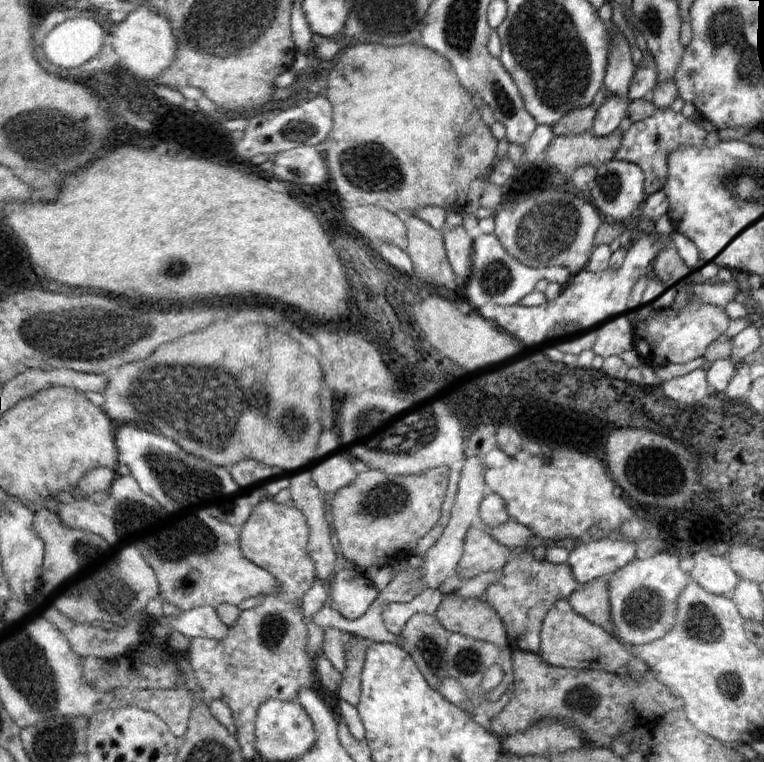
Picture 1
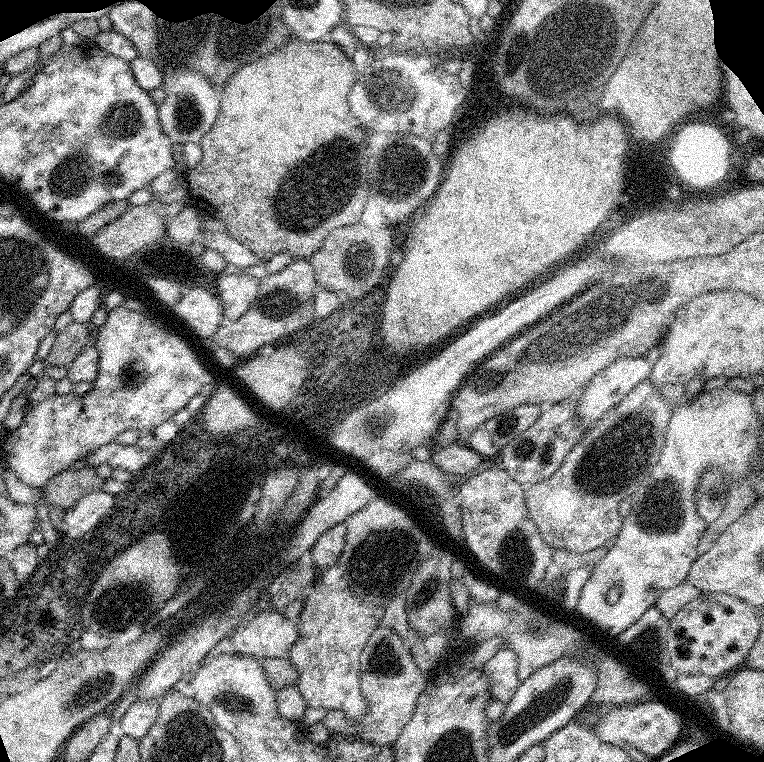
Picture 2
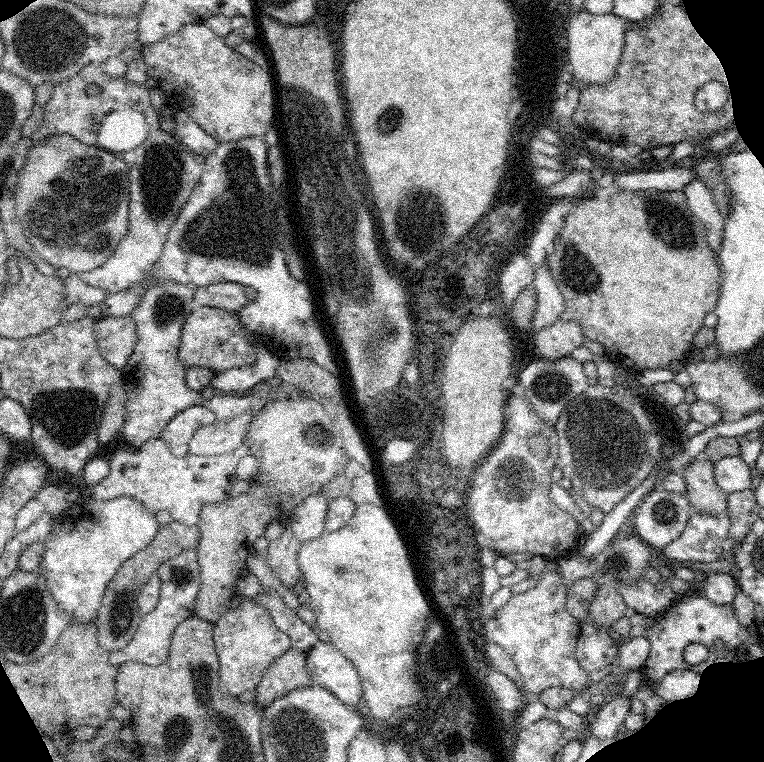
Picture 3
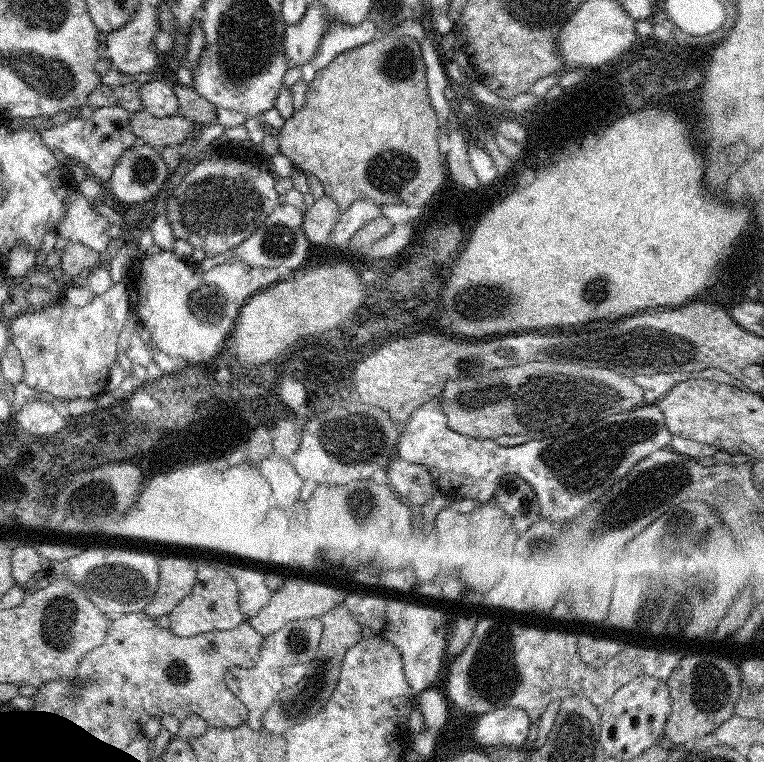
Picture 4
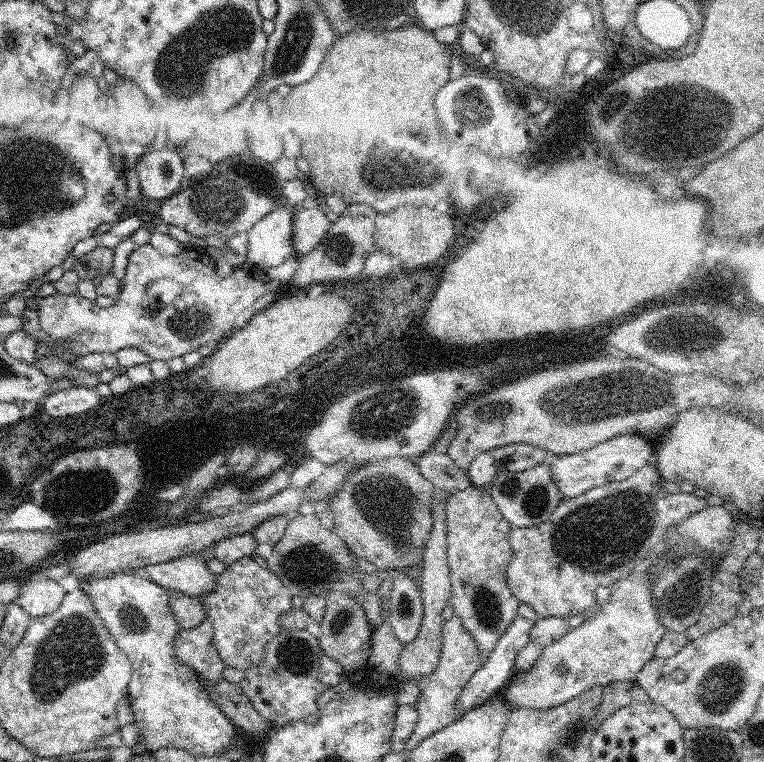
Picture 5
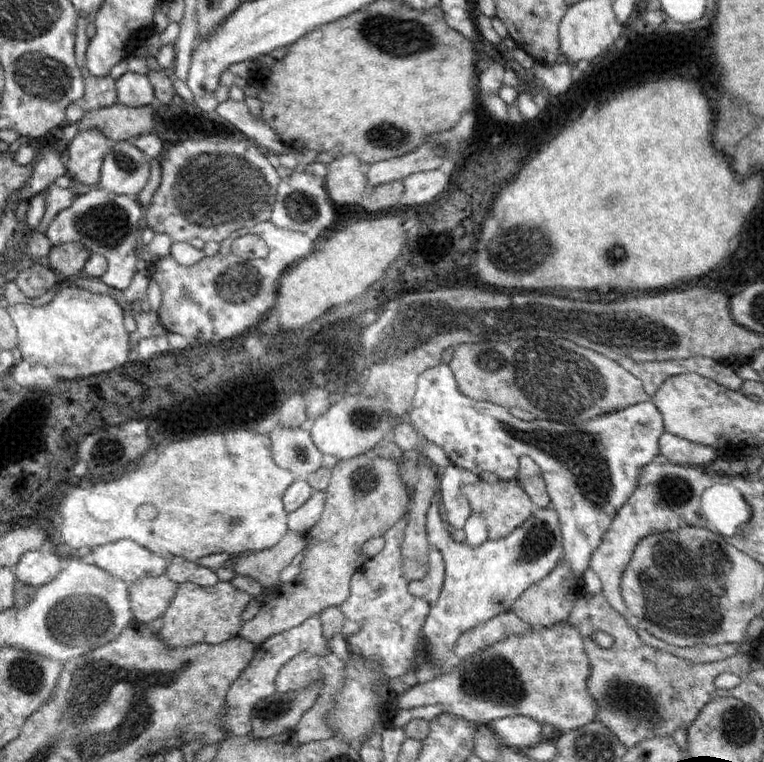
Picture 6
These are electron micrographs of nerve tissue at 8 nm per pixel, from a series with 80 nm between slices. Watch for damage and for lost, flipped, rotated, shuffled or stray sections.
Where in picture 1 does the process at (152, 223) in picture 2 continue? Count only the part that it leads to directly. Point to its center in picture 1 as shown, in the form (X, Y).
(570, 154)

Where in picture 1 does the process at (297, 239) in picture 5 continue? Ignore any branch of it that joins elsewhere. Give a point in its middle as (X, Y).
(457, 247)

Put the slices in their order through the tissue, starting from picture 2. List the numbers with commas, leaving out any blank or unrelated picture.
2, 5, 1, 4, 3, 6

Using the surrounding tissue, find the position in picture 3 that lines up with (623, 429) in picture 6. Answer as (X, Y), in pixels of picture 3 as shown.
(240, 176)

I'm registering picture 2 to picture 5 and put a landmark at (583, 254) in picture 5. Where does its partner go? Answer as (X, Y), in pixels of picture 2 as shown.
(522, 200)

